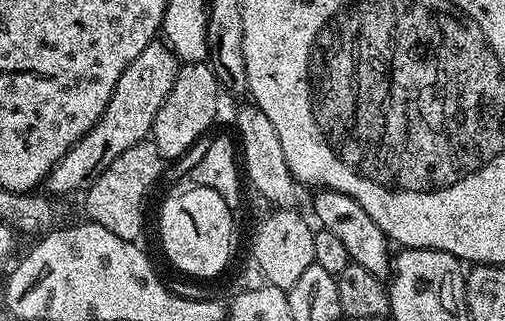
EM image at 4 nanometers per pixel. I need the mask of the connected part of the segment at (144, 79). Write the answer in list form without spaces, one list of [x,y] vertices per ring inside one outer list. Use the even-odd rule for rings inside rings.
[[[154,41],[150,45],[146,45],[146,49],[142,49],[142,53],[138,53],[138,57],[134,61],[130,61],[130,65],[126,65],[126,69],[122,69],[122,77],[118,77],[118,85],[114,85],[114,93],[102,113],[102,117],[98,117],[98,121],[91,129],[64,154],[56,168],[48,174],[47,194],[52,197],[61,197],[60,195],[72,195],[75,191],[77,193],[87,191],[89,185],[96,180],[96,176],[110,165],[110,161],[114,161],[119,155],[126,153],[126,149],[130,149],[130,145],[145,142],[151,136],[154,117],[158,117],[158,109],[162,109],[162,101],[166,101],[166,97],[170,97],[170,89],[174,89],[174,81],[181,66],[181,60],[177,59],[167,42]]]

